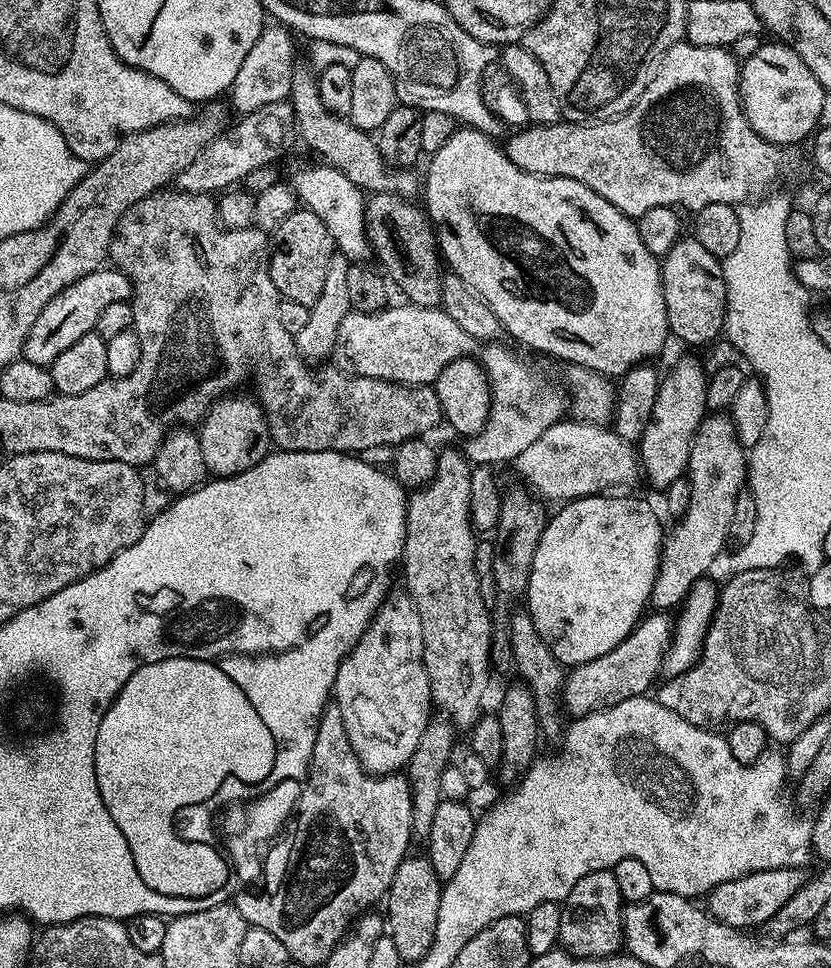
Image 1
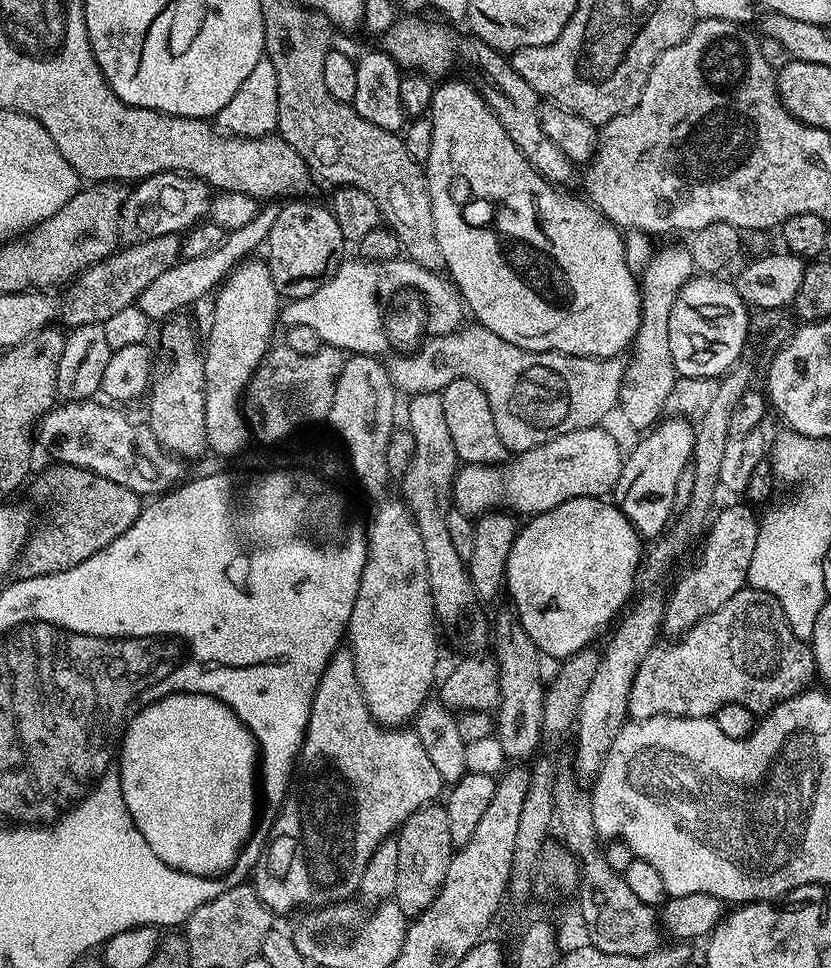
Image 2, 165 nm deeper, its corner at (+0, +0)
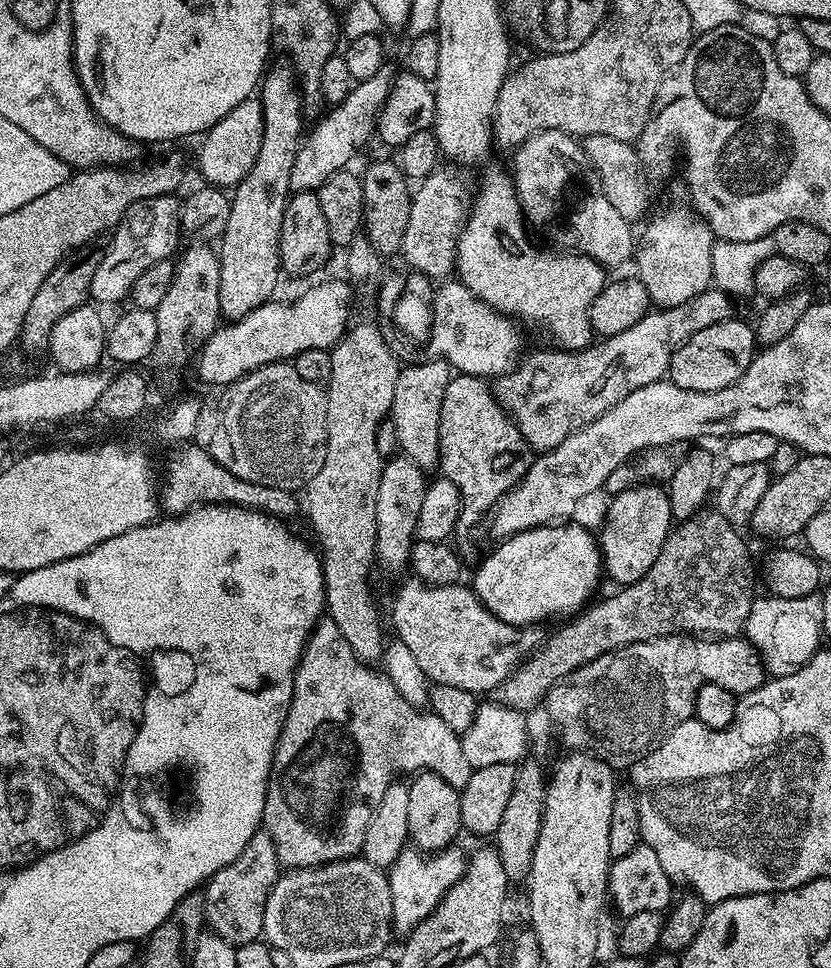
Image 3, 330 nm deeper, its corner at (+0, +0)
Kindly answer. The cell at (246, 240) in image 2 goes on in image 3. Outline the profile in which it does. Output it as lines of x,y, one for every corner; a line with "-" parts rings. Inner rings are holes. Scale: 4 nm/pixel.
385,66
378,70
378,74
359,81
341,104
328,110
332,112
326,113
313,128
311,125
296,151
294,167
290,170
290,193
315,192
330,174
345,171
351,165
348,163
355,158
356,151
376,132
376,120
390,94
393,79
391,67

